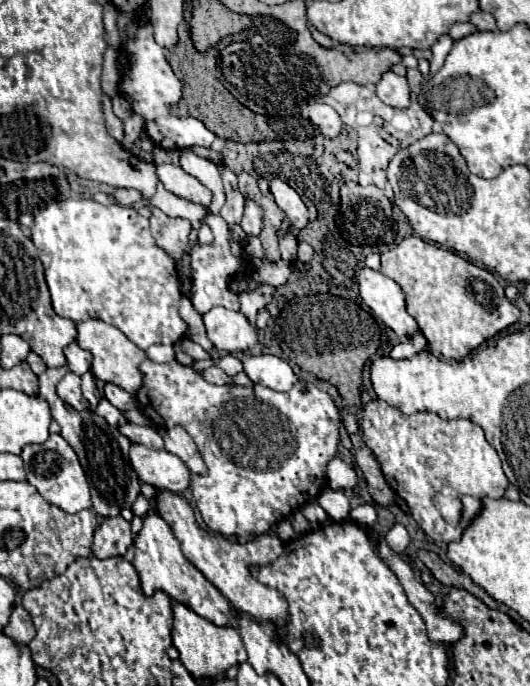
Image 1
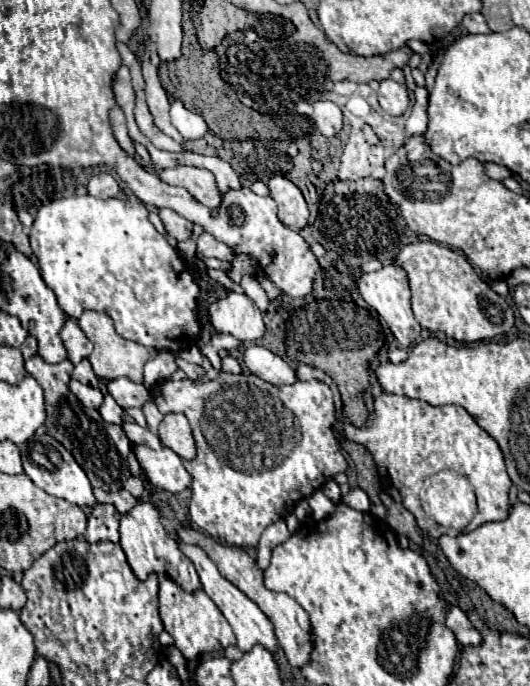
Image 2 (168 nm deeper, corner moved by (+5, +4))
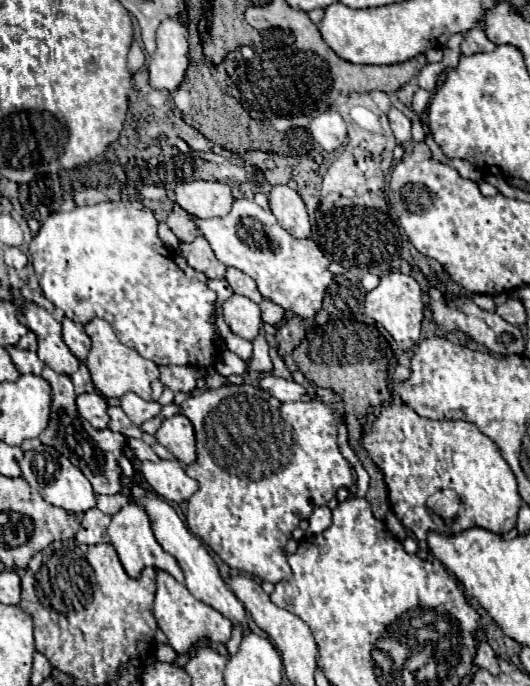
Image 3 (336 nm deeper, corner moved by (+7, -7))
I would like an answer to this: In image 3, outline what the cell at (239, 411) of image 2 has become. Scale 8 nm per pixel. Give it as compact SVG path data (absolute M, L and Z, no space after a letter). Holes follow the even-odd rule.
M242 384L242 386L222 386L218 390L204 390L200 396L194 398L186 398L182 402L182 414L194 424L196 430L196 462L186 466L186 474L194 480L198 480L200 488L198 492L188 500L188 512L186 512L186 522L188 528L194 536L198 536L212 552L216 552L222 562L226 562L232 570L238 570L242 574L252 574L258 576L260 580L268 580L272 584L282 582L282 580L292 580L292 570L288 566L286 560L286 542L292 536L292 530L300 524L302 518L308 518L312 514L314 508L318 506L326 506L338 492L338 488L350 488L354 484L354 476L352 476L352 466L350 462L342 456L340 448L338 448L338 418L334 414L334 410L330 408L330 404L326 402L278 402L276 398L272 398L268 392L254 388L250 384Z

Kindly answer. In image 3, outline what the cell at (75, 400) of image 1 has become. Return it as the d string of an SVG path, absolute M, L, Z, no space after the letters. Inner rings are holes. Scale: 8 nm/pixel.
M90 392L90 394L80 394L76 398L76 404L78 404L78 412L94 426L94 428L108 428L108 422L110 422L110 416L106 412L108 404L104 400L104 396L96 394L96 392Z

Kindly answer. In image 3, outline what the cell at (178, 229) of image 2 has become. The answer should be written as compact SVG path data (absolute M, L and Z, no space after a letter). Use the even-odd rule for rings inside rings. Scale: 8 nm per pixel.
M174 208L168 218L166 218L166 224L170 226L170 230L178 236L180 242L192 242L200 230L196 228L194 220L192 220L192 214L188 214L186 210L182 208Z

